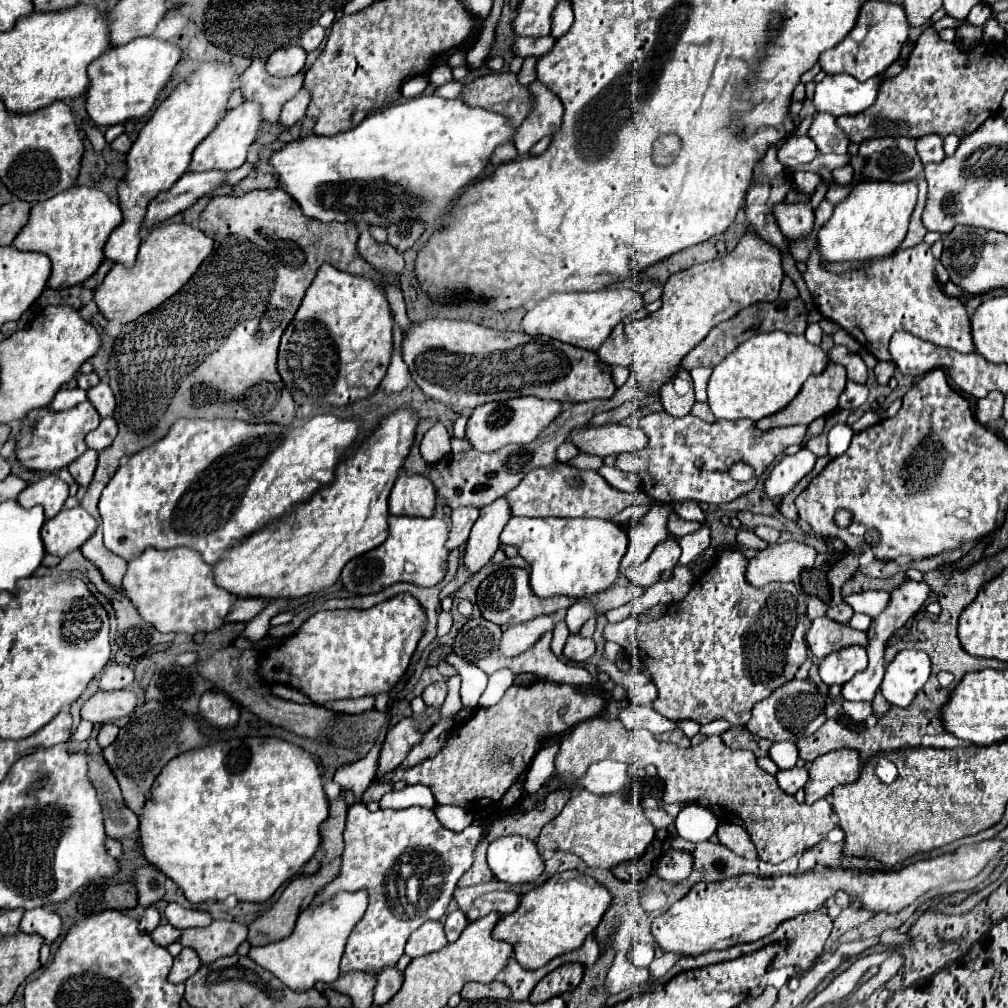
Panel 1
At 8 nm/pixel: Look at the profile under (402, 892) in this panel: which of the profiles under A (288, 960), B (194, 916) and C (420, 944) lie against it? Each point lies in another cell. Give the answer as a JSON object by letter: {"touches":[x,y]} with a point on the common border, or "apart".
{"A":{"touches":[354,925]},"B":"apart","C":{"touches":[415,930]}}

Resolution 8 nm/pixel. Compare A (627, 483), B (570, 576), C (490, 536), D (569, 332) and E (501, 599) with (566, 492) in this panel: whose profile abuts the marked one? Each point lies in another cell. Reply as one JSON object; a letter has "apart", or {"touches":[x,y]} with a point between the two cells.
{"A":{"touches":[614,486]},"B":{"touches":[561,517]},"C":{"touches":[509,505]},"D":"apart","E":"apart"}

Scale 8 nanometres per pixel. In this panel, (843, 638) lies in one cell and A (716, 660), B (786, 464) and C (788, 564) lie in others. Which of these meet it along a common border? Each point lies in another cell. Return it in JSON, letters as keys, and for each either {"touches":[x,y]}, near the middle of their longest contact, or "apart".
{"A":{"touches":[806,642]},"B":"apart","C":"apart"}

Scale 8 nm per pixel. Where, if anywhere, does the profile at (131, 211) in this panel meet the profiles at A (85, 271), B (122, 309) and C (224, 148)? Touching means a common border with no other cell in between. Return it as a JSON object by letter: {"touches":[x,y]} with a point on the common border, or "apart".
{"A":{"touches":[114,229]},"B":{"touches":[136,257]},"C":{"touches":[204,138]}}

